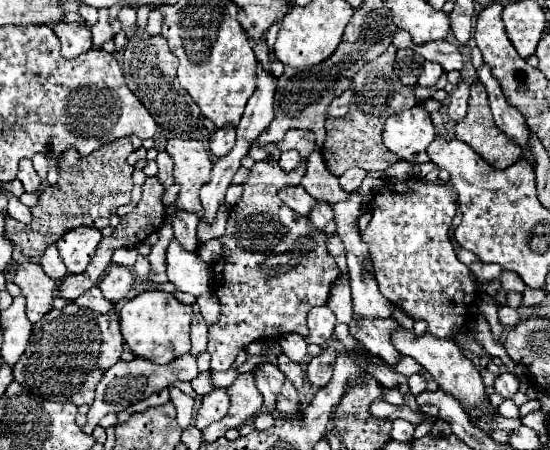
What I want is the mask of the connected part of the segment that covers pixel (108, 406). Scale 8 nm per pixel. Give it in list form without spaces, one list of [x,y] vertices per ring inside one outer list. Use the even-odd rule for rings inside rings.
[[[184,354],[182,358],[176,358],[174,362],[164,364],[164,366],[158,366],[154,362],[146,362],[144,358],[134,358],[132,362],[122,362],[120,360],[110,370],[106,370],[106,374],[102,376],[102,382],[96,388],[94,404],[90,406],[90,410],[86,414],[88,420],[82,426],[82,432],[84,434],[92,434],[94,426],[98,426],[100,418],[104,418],[106,414],[110,414],[110,412],[122,412],[128,406],[132,406],[132,404],[148,398],[150,394],[154,394],[154,392],[158,392],[162,388],[172,386],[178,380],[190,382],[190,380],[194,380],[198,376],[200,376],[200,370],[196,366],[196,356],[192,356],[192,354]]]

